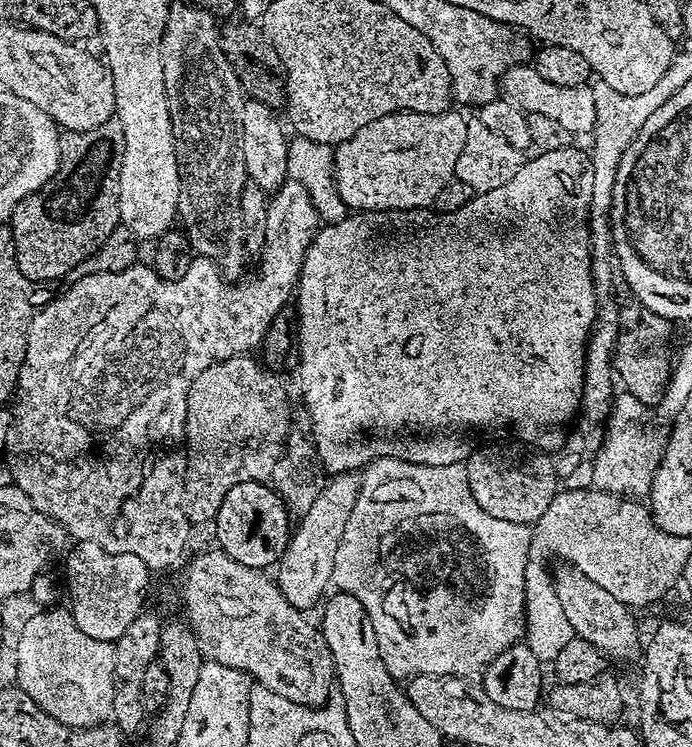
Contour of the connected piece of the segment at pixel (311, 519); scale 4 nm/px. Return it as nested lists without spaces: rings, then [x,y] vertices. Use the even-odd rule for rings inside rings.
[[[356,472],[333,475],[325,483],[322,494],[318,494],[318,499],[310,506],[310,510],[306,510],[306,514],[299,517],[292,536],[288,539],[288,549],[274,568],[276,585],[282,590],[290,606],[309,610],[308,608],[317,603],[317,607],[329,591],[334,570],[334,554],[338,554],[338,542],[342,542],[342,530],[346,530],[346,522],[350,522],[350,510],[354,508],[359,489],[360,476]]]

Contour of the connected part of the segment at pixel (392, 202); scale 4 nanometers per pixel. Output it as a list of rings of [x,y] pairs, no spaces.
[[[449,110],[442,114],[395,112],[370,122],[370,126],[362,126],[358,134],[334,148],[334,177],[342,202],[356,212],[431,209],[442,186],[456,175],[467,125],[465,117]]]

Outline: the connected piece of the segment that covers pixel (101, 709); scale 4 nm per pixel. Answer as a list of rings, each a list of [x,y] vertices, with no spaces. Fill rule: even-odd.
[[[39,618],[32,620],[28,631],[22,634],[21,644],[16,648],[17,656],[17,678],[16,684],[46,714],[50,714],[58,722],[62,722],[71,728],[92,728],[95,724],[103,724],[111,717],[112,703],[114,702],[114,650],[115,643],[110,640],[99,640],[90,638],[90,634],[82,634],[78,626],[71,618],[64,620],[45,620]]]

